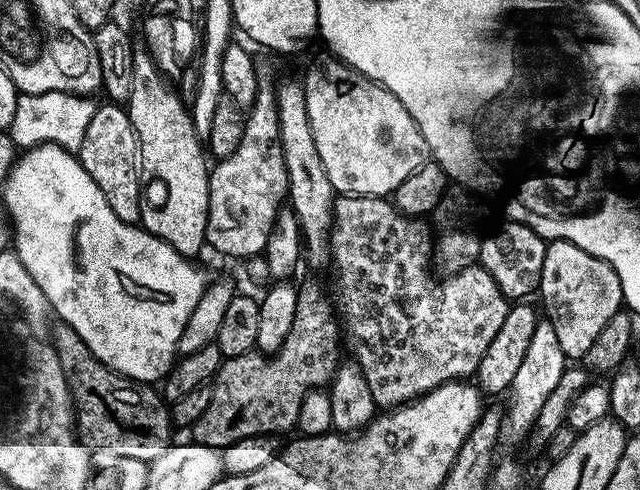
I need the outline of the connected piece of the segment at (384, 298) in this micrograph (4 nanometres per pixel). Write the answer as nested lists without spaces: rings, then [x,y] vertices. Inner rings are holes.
[[[342,195],[334,202],[334,225],[330,228],[330,251],[332,254],[332,265],[338,268],[338,293],[342,296],[342,313],[346,316],[346,333],[350,336],[350,349],[354,352],[353,360],[362,368],[364,379],[368,379],[368,387],[372,391],[372,399],[379,407],[397,407],[405,405],[408,401],[417,401],[420,391],[426,393],[426,387],[433,387],[434,383],[440,383],[440,379],[452,381],[452,375],[458,373],[463,379],[470,379],[478,372],[478,364],[488,351],[488,343],[492,343],[492,335],[500,331],[504,324],[504,315],[508,315],[511,302],[500,291],[500,287],[487,269],[478,263],[471,263],[459,273],[443,276],[437,281],[430,278],[432,265],[432,237],[422,230],[423,222],[413,217],[400,213],[393,200],[386,197],[355,197],[353,195]],[[444,289],[462,289],[462,303],[464,299],[472,299],[472,307],[482,307],[482,337],[480,337],[480,323],[476,315],[476,325],[470,329],[470,335],[460,337],[458,343],[444,341]],[[428,321],[434,321],[434,339],[428,341],[430,331],[422,333],[420,329],[420,351],[424,351],[420,357],[412,353],[408,345],[408,335],[414,333]],[[400,349],[406,357],[412,355],[412,359],[406,359],[406,365],[390,373],[394,365],[400,365]]]

